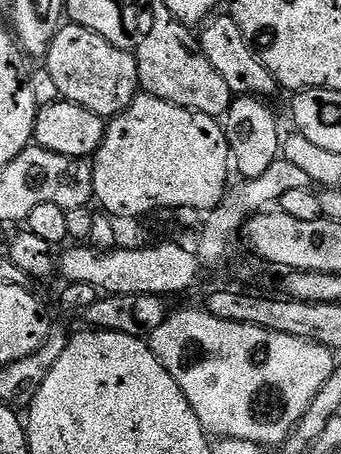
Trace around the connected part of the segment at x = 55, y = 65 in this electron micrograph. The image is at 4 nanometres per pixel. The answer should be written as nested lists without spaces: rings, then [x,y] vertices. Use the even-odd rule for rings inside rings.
[[[61,24],[50,43],[46,68],[63,100],[78,103],[78,107],[105,119],[126,111],[141,92],[135,52],[114,47],[110,39],[102,39],[102,35],[81,25]]]

